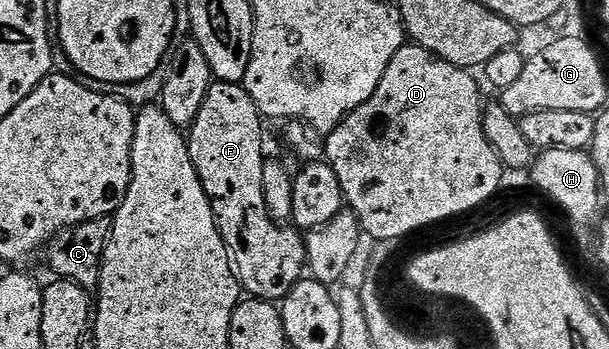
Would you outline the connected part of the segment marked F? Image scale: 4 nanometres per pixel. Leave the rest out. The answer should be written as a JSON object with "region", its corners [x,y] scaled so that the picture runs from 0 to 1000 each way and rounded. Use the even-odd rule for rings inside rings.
{"region":[[[355,232],[338,266],[338,289],[332,289],[332,312],[315,350],[305,395],[312,461],[319,461],[319,484],[338,542],[338,564],[348,590],[361,673],[381,736],[396,825],[409,848],[422,857],[465,862],[479,819],[501,797],[506,713],[501,676],[491,659],[452,639],[440,616],[430,553],[430,496],[437,447],[433,447],[433,375],[427,367],[427,352],[430,355],[427,315],[417,301],[411,266],[404,266],[396,241]]]}

